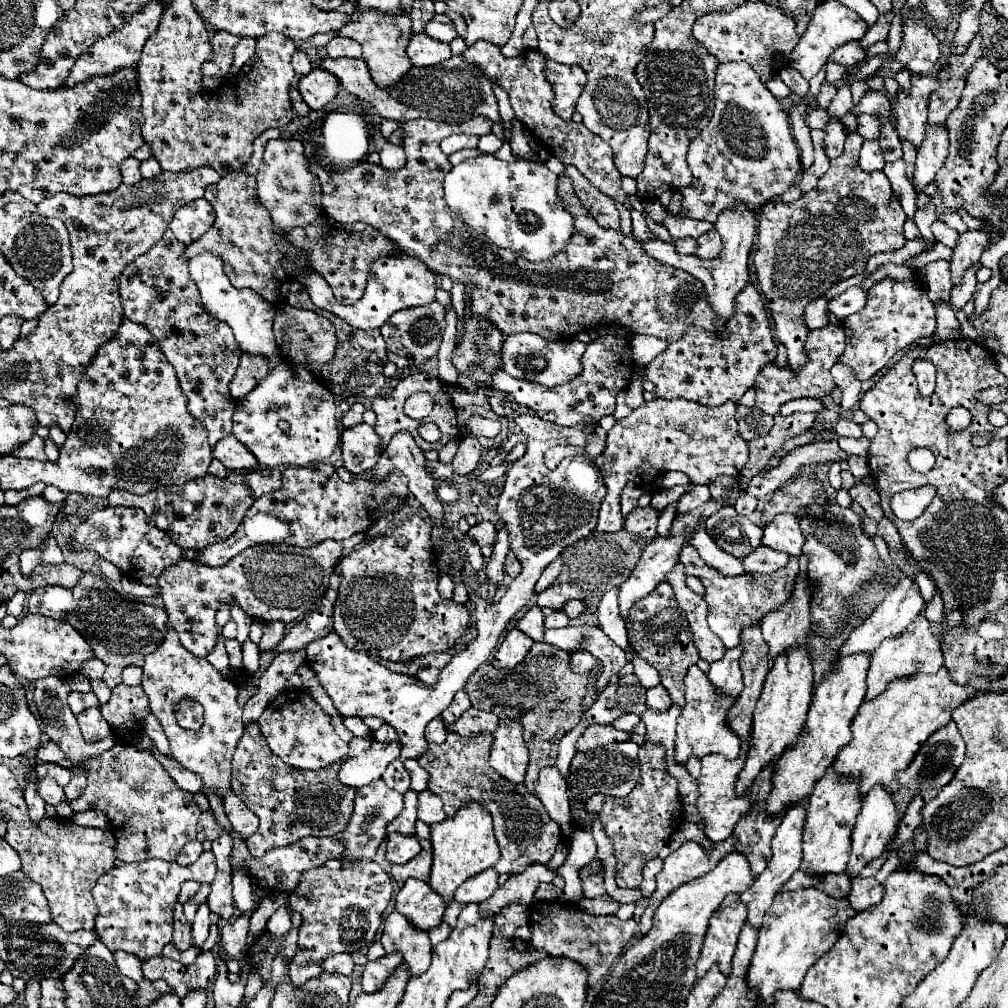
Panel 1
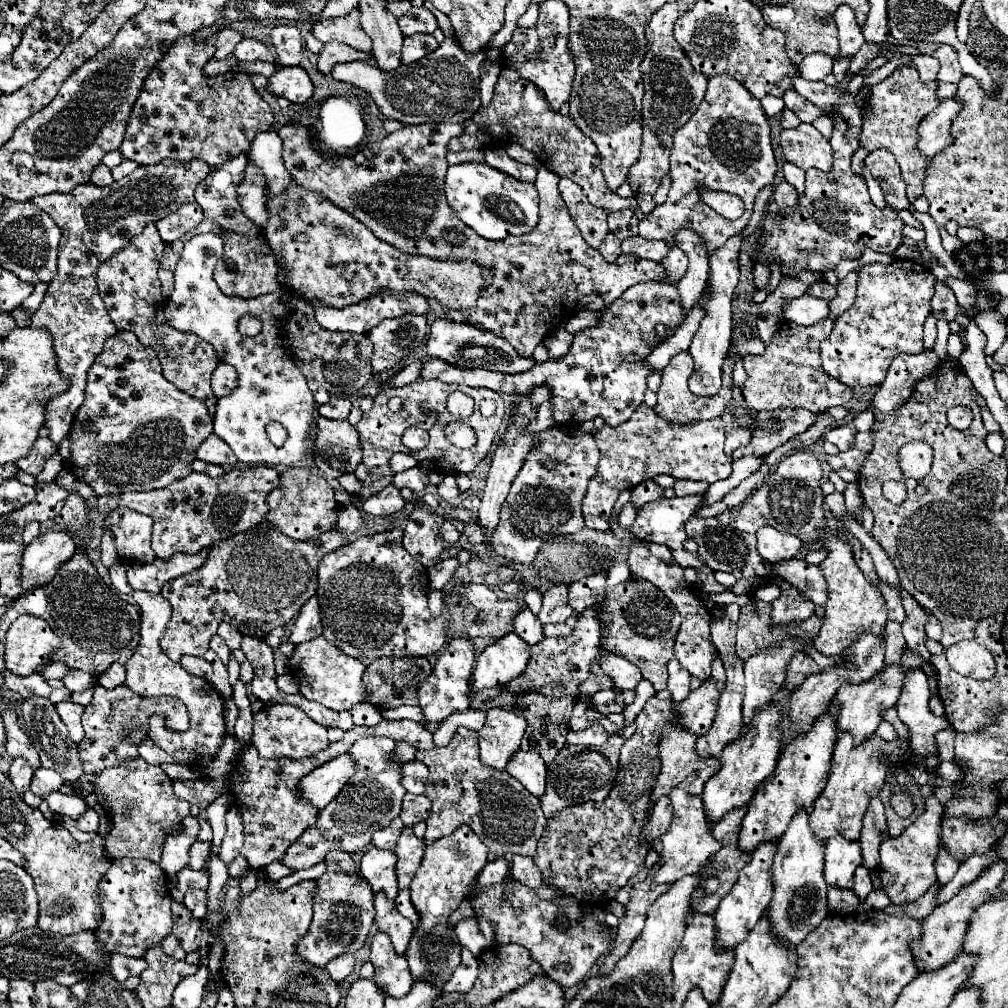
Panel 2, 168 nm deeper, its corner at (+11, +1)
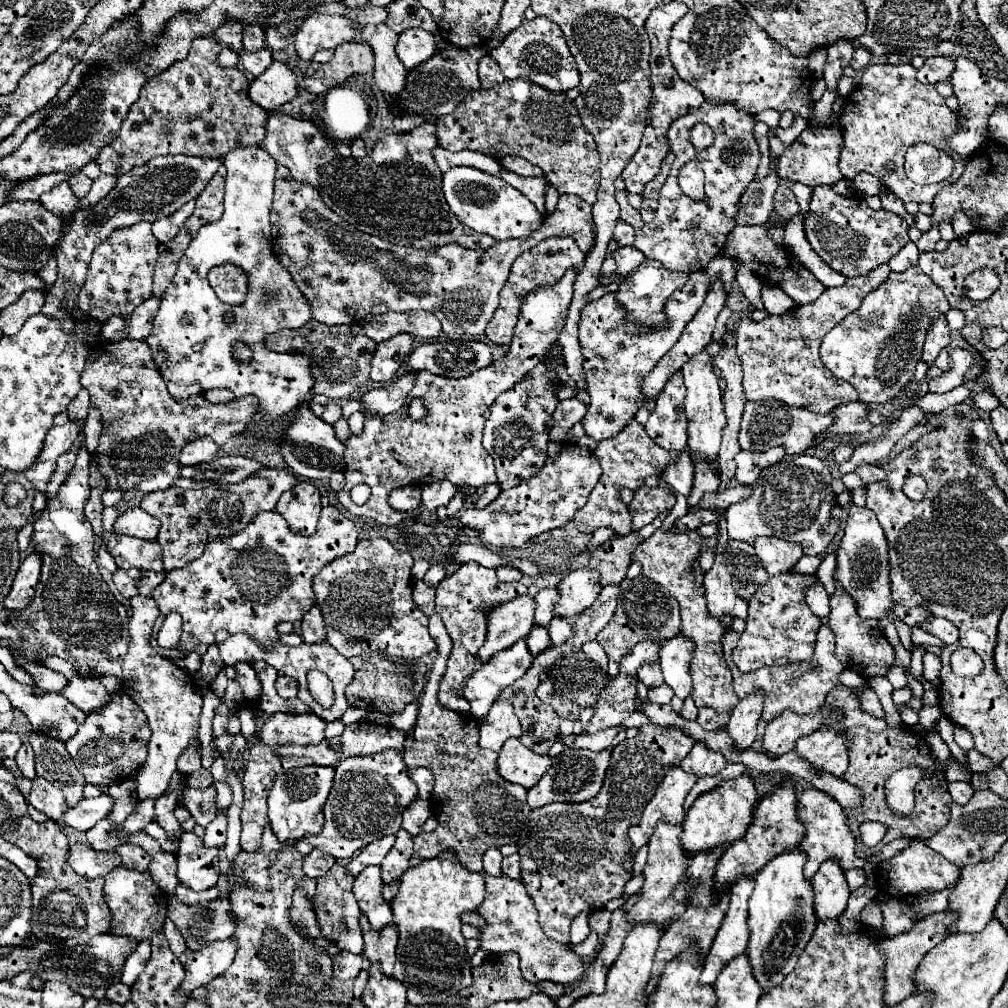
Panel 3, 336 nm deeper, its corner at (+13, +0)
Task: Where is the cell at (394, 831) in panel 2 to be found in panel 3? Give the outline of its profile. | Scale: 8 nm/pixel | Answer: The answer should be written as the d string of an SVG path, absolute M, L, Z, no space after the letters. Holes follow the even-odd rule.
M385 836L385 838L377 840L377 842L371 842L369 846L365 846L365 850L357 852L357 854L349 860L349 864L345 866L347 874L355 876L355 874L363 872L367 866L379 866L381 860L383 860L383 858L387 856L387 852L391 850L393 842L395 842L395 836Z

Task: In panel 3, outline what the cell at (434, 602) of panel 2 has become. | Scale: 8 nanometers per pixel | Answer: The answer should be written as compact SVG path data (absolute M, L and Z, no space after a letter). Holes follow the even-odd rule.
M437 614L429 618L429 632L437 644L437 660L427 676L427 686L419 702L419 714L413 728L413 740L403 750L406 771L425 767L435 774L435 788L431 802L431 812L439 820L439 828L429 834L419 834L413 838L413 854L409 864L417 866L429 860L441 850L453 850L457 860L473 872L481 870L481 858L491 846L517 844L523 830L523 820L529 818L531 808L527 806L527 790L503 780L497 770L497 754L491 750L481 750L477 746L477 726L475 718L469 714L457 714L437 702L439 682L445 674L445 662L451 654L451 638Z

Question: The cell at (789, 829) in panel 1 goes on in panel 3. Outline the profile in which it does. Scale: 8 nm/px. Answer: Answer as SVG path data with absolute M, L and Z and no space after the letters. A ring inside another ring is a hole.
M755 876L751 878L739 878L729 890L729 910L725 914L725 920L715 936L715 944L711 946L705 966L701 972L701 986L713 984L717 974L729 964L733 958L745 952L747 940L749 940L749 928L747 928L747 900L753 892Z

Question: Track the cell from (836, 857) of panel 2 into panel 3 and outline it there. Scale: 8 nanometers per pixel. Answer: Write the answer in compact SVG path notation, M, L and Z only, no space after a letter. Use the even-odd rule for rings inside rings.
M835 860L823 862L813 876L811 886L815 894L813 908L817 910L817 922L837 920L843 914L849 898L849 886L839 864Z

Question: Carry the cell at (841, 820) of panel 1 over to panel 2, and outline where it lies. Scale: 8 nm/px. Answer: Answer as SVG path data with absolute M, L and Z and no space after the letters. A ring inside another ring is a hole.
M803 807L791 819L787 831L779 839L779 847L773 861L773 899L767 907L767 915L771 917L773 931L791 941L791 945L799 945L827 915L827 885L823 877L823 849L825 841L815 837L809 825L809 809Z

